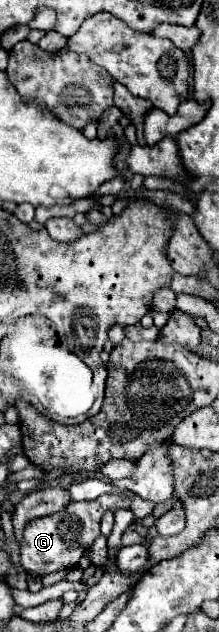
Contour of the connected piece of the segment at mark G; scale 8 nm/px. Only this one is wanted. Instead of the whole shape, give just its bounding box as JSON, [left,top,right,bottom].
[19,494,127,576]

